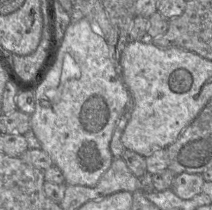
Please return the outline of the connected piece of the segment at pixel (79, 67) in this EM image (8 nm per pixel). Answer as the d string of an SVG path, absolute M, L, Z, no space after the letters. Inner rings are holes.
M86 18L73 19L61 41L57 59L43 83L35 92L35 111L31 115L31 130L41 148L64 175L65 185L93 187L108 170L113 155L110 140L118 121L125 112L130 93L116 71L105 38L92 28Z

